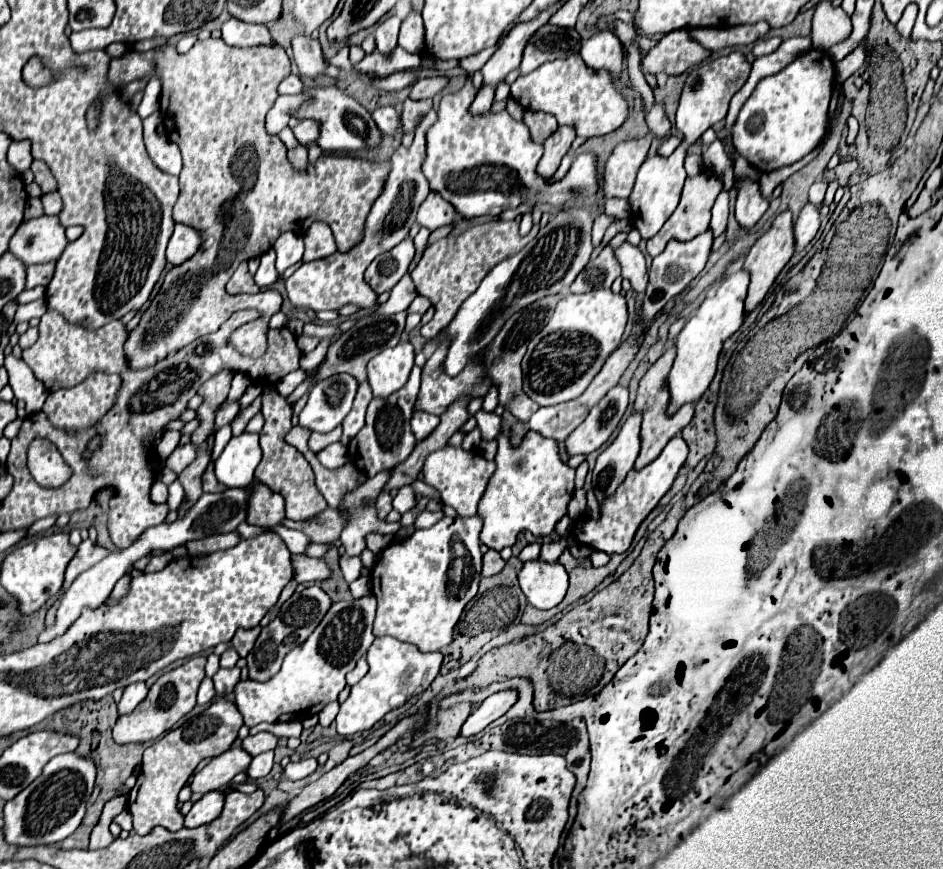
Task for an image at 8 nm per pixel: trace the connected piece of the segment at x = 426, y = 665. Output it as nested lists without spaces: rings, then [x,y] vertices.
[[[376,637],[366,651],[366,661],[370,667],[368,673],[352,687],[350,697],[340,705],[340,711],[336,715],[336,729],[342,737],[372,729],[372,725],[378,723],[388,711],[426,691],[440,671],[442,655],[438,651],[422,653],[410,643],[400,643],[392,637]]]

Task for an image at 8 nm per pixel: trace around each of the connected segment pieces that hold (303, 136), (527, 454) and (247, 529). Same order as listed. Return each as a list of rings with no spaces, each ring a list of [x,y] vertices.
[[[300,121],[296,127],[292,127],[292,131],[294,131],[296,141],[298,141],[300,145],[304,145],[304,147],[310,145],[310,143],[314,143],[314,139],[316,139],[318,133],[320,133],[316,121]]]
[[[480,409],[476,414],[481,439],[498,441],[496,473],[492,475],[482,499],[480,515],[484,529],[480,541],[494,551],[512,547],[520,531],[530,531],[534,537],[550,535],[556,523],[568,513],[568,503],[574,495],[574,469],[560,459],[560,449],[554,439],[546,439],[540,433],[528,433],[520,447],[512,449],[508,433],[501,433],[501,417]]]
[[[240,523],[240,527],[238,527],[236,531],[238,531],[238,535],[240,535],[242,539],[250,539],[250,537],[256,537],[256,535],[260,535],[260,533],[266,533],[262,527],[248,525],[248,523]]]

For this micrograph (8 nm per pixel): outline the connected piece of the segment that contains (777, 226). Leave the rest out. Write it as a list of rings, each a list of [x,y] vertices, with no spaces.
[[[782,211],[772,227],[758,237],[758,241],[752,245],[750,253],[746,255],[744,267],[750,273],[750,287],[748,287],[748,297],[746,297],[746,311],[752,311],[756,305],[760,305],[760,301],[764,299],[764,295],[768,293],[768,289],[772,287],[776,275],[782,271],[782,267],[790,261],[790,257],[794,255],[794,223],[792,223],[792,213],[790,211]]]

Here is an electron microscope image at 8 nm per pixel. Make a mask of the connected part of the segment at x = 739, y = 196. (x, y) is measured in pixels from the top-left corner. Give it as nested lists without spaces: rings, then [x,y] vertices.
[[[738,179],[736,181],[736,205],[734,205],[734,215],[736,221],[742,227],[752,227],[758,223],[758,219],[764,215],[768,209],[768,201],[760,193],[760,185],[752,179]]]

